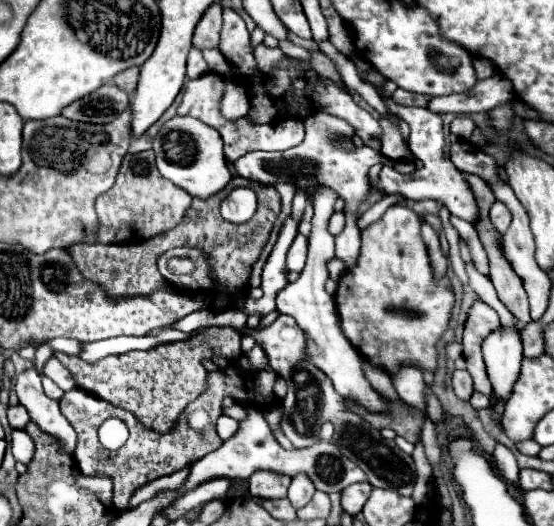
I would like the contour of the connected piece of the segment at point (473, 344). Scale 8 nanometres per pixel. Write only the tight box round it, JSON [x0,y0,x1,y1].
[463,301,499,396]

